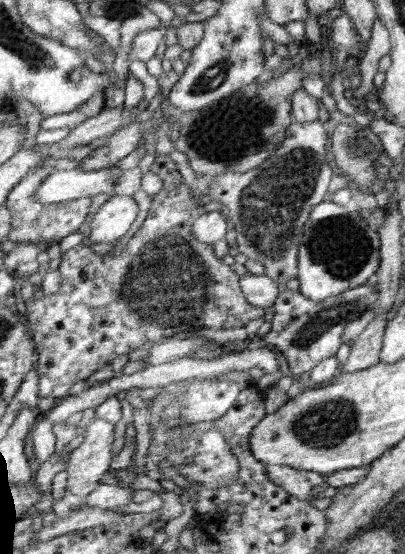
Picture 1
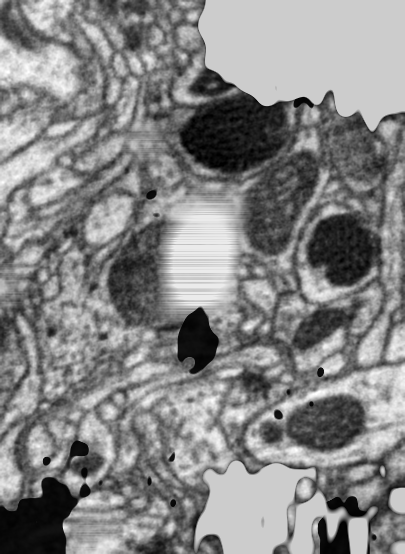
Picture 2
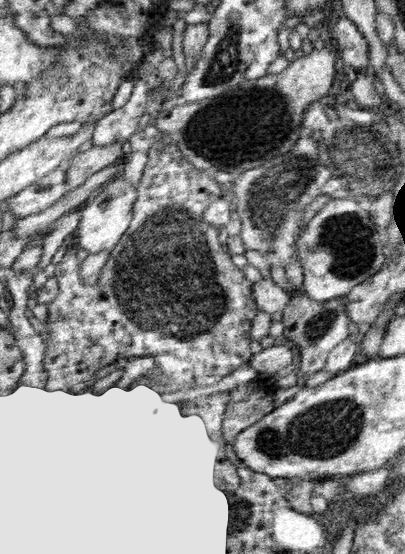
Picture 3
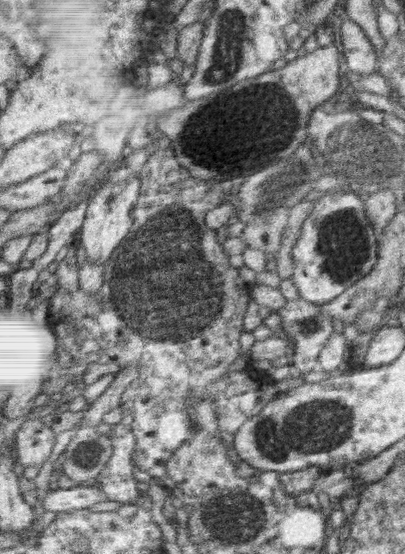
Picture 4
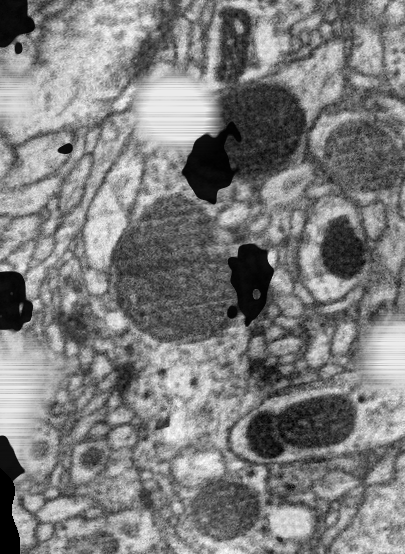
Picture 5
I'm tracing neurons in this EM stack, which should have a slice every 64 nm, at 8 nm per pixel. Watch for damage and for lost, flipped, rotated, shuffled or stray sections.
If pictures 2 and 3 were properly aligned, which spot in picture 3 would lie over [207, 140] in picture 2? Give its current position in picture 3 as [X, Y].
[207, 134]

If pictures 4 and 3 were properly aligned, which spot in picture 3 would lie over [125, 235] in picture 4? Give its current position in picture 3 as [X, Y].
[125, 230]

